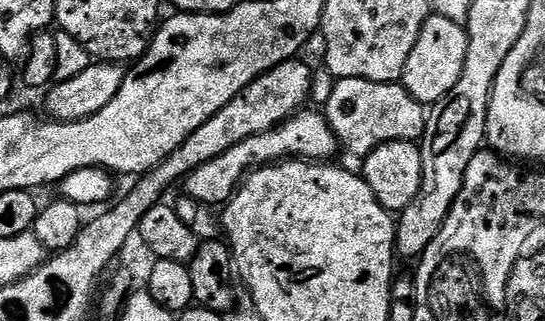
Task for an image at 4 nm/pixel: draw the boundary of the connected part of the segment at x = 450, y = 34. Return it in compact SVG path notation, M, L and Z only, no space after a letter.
M428 16L425 26L421 26L421 34L413 46L413 54L405 62L402 85L407 93L424 106L434 106L439 100L457 86L457 78L461 78L461 70L465 70L465 54L469 50L467 29L457 22L449 22L449 18Z

